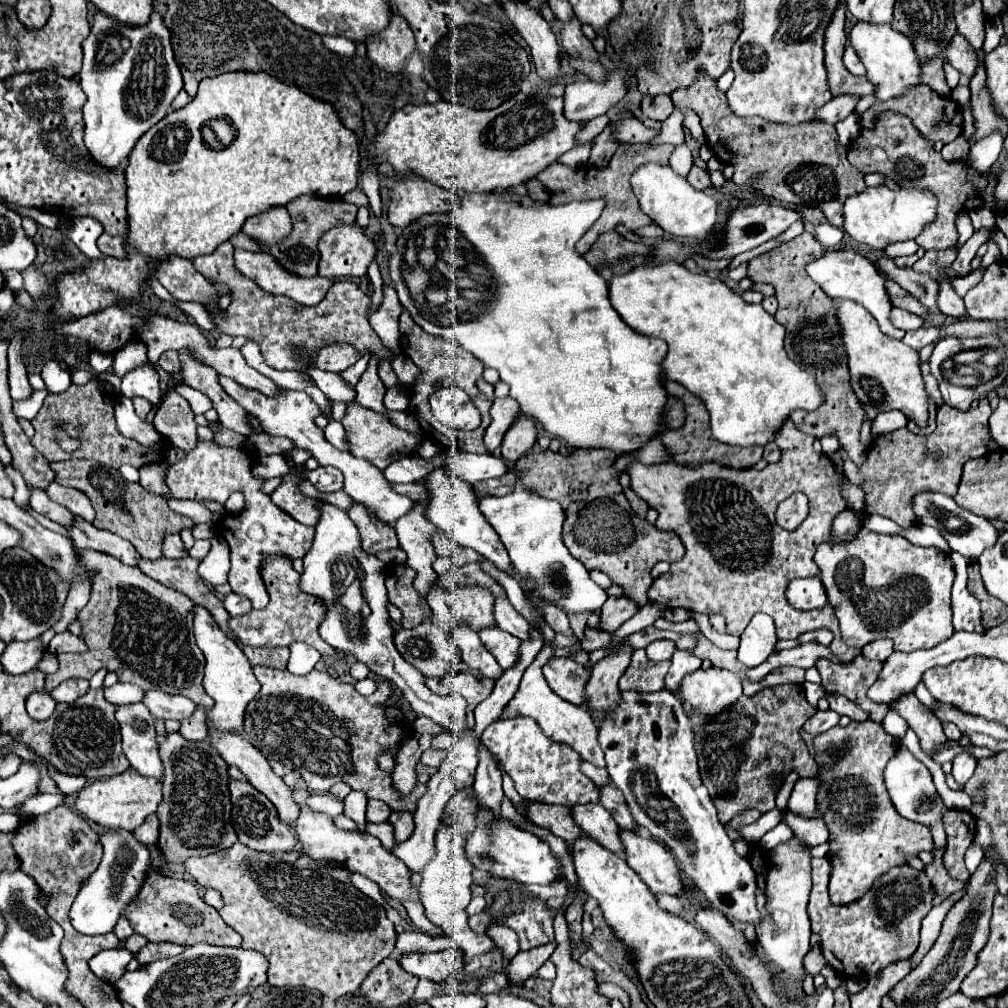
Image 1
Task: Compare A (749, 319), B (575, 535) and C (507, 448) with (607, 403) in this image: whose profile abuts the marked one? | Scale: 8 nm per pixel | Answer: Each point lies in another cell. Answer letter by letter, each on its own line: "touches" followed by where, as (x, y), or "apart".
A: touches (635, 330)
B: touches (598, 448)
C: touches (529, 416)

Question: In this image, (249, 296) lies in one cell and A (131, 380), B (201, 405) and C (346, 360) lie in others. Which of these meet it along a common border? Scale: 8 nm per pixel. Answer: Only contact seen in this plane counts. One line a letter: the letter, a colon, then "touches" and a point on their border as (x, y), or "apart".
A: apart
B: apart
C: touches (338, 341)

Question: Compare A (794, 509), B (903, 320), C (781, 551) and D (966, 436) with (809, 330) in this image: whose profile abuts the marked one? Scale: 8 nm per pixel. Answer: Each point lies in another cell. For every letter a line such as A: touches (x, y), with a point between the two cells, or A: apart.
A: apart
B: apart
C: touches (800, 429)
D: touches (867, 457)

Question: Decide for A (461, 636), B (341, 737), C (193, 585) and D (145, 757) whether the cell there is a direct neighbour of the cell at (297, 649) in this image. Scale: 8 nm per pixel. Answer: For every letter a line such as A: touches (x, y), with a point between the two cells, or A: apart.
A: apart
B: touches (298, 674)
C: apart
D: apart

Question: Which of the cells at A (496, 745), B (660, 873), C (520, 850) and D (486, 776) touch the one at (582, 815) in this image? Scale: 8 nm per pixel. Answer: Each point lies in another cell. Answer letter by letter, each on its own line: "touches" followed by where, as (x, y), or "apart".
A: touches (585, 804)
B: touches (622, 842)
C: apart
D: apart

